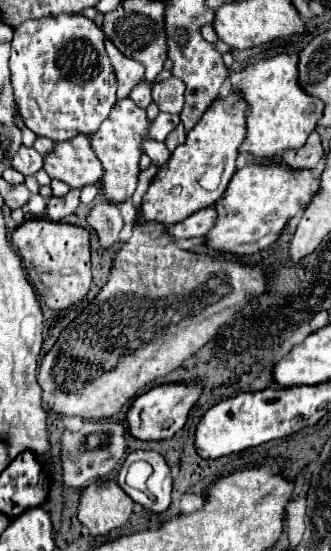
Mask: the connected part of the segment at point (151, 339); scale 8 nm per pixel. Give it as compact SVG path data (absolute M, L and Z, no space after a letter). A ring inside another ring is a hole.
M148 222L142 226L134 226L134 234L128 242L124 242L124 246L120 248L120 252L114 258L114 266L110 272L110 278L106 282L106 286L100 290L100 294L80 312L80 316L76 320L72 320L60 334L58 342L54 344L54 348L42 358L40 370L38 370L38 384L44 392L44 406L48 412L64 418L64 416L80 416L86 420L104 420L110 418L112 414L120 412L138 392L140 388L144 388L146 384L166 376L168 372L176 370L186 358L190 358L198 348L202 348L208 340L211 340L218 334L218 329L222 324L228 322L228 318L232 318L240 308L244 308L252 296L258 296L266 290L266 278L262 278L262 270L256 266L244 266L240 262L232 262L226 256L198 256L192 252L186 252L182 248L176 246L174 238L162 228L162 224L156 222Z

